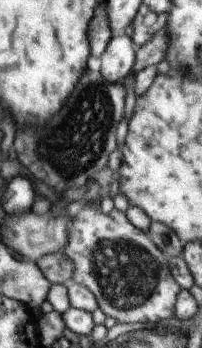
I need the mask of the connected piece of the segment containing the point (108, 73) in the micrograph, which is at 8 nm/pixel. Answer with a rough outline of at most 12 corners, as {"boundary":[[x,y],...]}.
{"boundary":[[113,34],[99,56],[99,73],[121,81],[133,67],[131,39]]}

